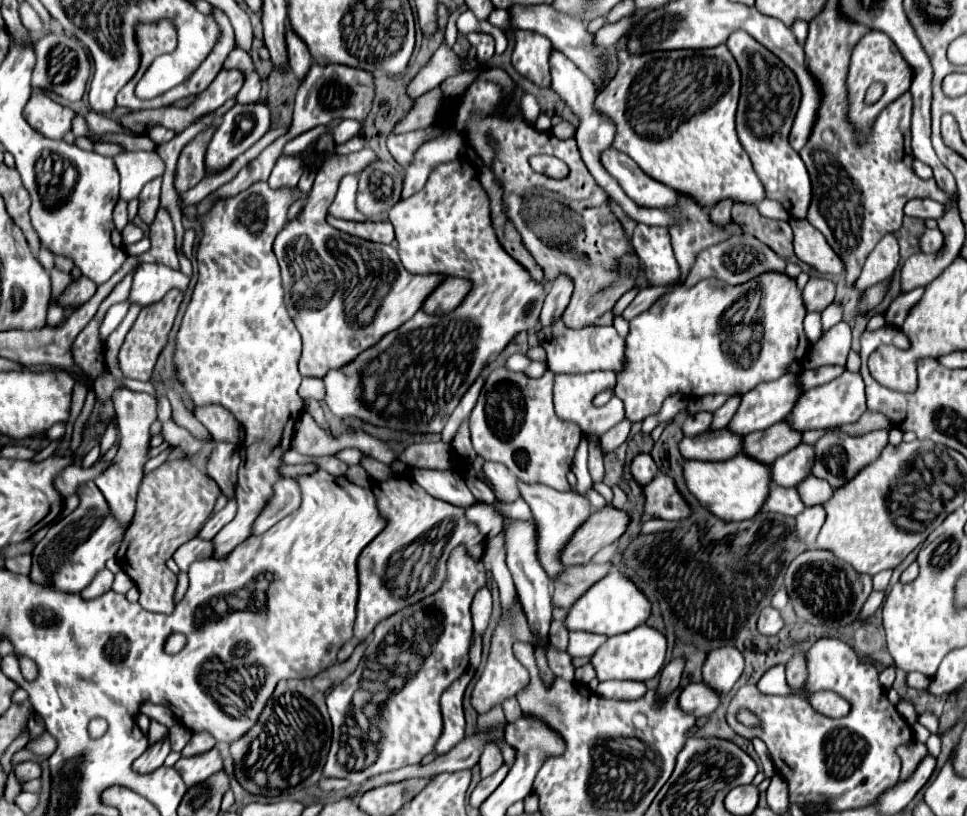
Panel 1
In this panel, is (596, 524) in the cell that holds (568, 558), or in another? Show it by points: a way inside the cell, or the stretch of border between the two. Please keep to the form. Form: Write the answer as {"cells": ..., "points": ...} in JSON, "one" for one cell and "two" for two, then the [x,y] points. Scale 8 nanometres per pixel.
{"cells":"one","points":[[568,557]]}

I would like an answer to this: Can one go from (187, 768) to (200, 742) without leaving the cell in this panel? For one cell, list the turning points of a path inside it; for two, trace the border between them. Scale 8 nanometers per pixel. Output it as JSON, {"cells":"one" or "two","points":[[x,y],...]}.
{"cells":"two","points":[[181,757],[200,756],[200,754],[210,752],[211,749],[214,749],[216,747]]}

